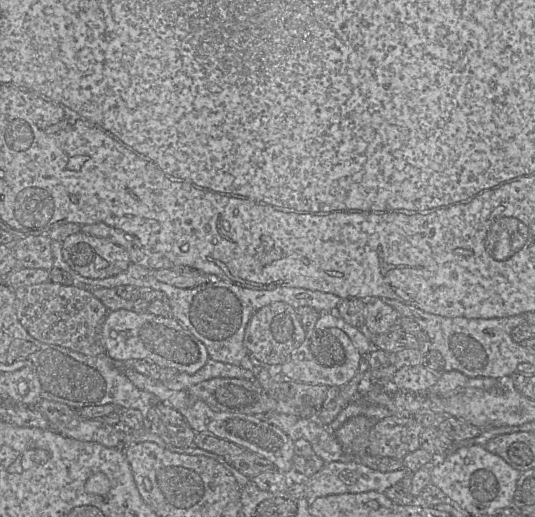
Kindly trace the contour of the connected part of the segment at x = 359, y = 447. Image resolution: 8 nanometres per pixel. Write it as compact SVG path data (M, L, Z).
M364 415L352 417L343 423L334 435L343 452L350 456L352 461L379 472L399 470L403 467L402 460L373 456L368 453L369 433L377 421Z

